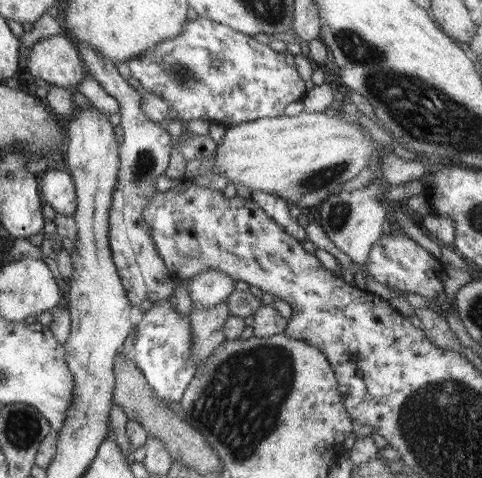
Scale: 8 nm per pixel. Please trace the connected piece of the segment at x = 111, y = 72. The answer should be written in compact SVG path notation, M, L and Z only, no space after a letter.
M86 42L79 43L78 49L86 72L103 86L109 96L117 100L120 108L123 143L118 148L120 165L109 212L109 247L113 263L121 277L131 306L143 300L152 300L155 303L173 298L177 274L163 264L163 258L159 256L149 235L149 228L143 220L143 211L158 192L155 181L169 166L169 156L176 138L165 130L164 124L152 121L143 112L140 89L131 87L129 81L121 76L115 64L108 58L102 58L98 53L99 50L95 50Z

